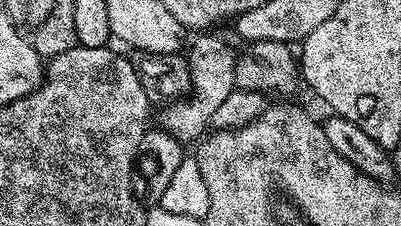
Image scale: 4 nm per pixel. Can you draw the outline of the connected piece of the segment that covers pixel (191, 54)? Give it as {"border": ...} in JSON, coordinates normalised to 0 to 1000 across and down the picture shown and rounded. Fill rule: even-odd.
{"border":[[[501,146],[481,195],[474,186],[466,208],[466,257],[471,270],[471,376],[476,398],[459,429],[429,442],[399,478],[401,544],[399,575],[416,584],[426,606],[436,606],[454,642],[471,633],[489,637],[524,575],[521,540],[536,500],[536,482],[546,482],[546,465],[556,465],[556,447],[566,447],[566,429],[591,385],[586,341],[586,288],[591,283],[594,230],[579,226],[546,159],[531,155],[541,146]]]}

